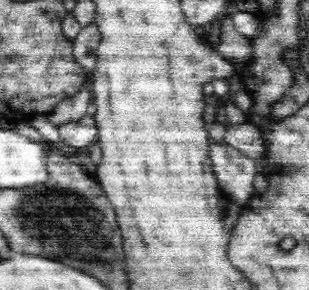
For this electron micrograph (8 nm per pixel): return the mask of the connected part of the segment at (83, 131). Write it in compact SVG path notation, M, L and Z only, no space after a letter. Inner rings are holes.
M87 115L76 121L57 126L60 141L73 148L86 150L97 143L99 131L93 116Z

